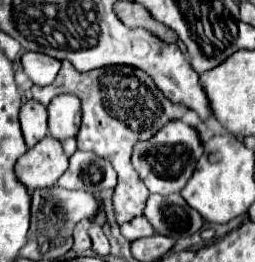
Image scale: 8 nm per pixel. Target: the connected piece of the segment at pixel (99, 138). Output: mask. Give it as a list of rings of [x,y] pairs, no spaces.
[[[62,61],[62,69],[52,85],[32,87],[32,97],[42,105],[52,101],[60,93],[78,95],[82,101],[82,127],[78,133],[78,149],[102,155],[114,165],[118,173],[118,185],[114,191],[116,221],[126,223],[142,215],[150,191],[132,167],[132,149],[136,143],[154,137],[168,121],[182,119],[186,107],[174,107],[174,103],[170,103],[158,89],[154,89],[150,77],[144,71],[134,71],[134,67],[104,67],[98,71],[78,73],[70,61]]]

